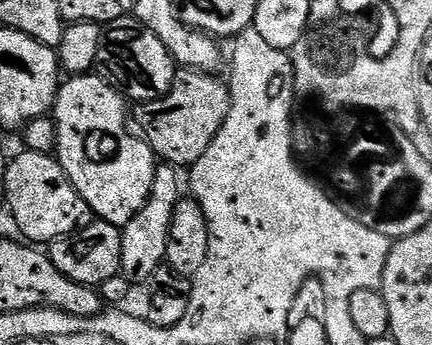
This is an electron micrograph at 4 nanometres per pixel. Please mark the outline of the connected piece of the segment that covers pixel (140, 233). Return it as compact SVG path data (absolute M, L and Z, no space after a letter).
M160 164L155 170L155 186L151 189L151 197L147 200L143 212L123 229L123 268L128 278L151 277L158 271L169 257L172 248L171 224L175 219L175 209L181 200L179 194L179 177L176 166Z

